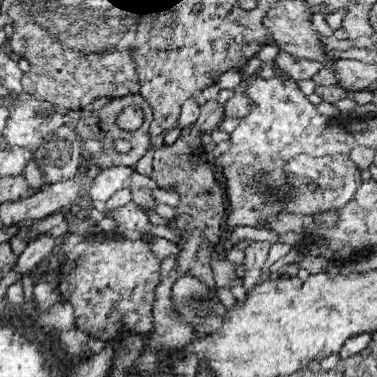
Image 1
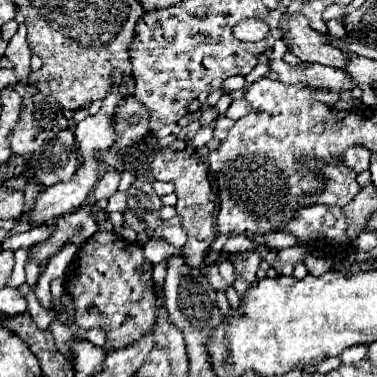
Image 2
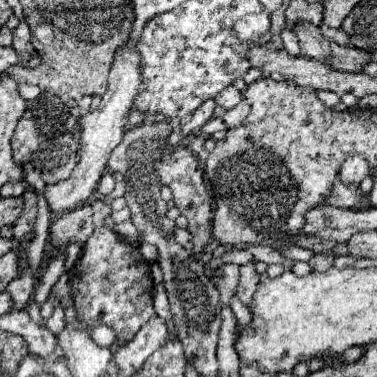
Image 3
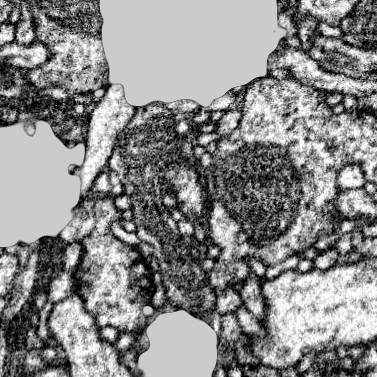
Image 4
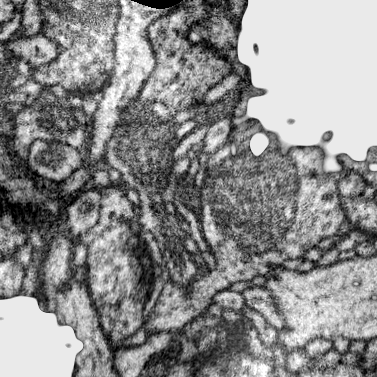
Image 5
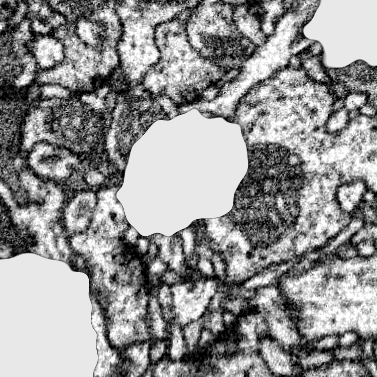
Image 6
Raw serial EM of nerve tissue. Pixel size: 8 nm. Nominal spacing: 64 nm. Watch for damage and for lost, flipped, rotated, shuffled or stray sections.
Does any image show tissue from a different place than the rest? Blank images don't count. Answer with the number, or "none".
none

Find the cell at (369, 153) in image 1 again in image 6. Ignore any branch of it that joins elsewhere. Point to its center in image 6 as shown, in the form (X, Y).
(350, 196)

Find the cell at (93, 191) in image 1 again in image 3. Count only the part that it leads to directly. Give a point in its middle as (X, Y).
(107, 184)

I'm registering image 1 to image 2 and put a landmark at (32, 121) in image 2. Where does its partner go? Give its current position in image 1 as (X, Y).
(33, 118)

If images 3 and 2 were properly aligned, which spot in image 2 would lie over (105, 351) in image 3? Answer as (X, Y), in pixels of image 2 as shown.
(105, 351)

